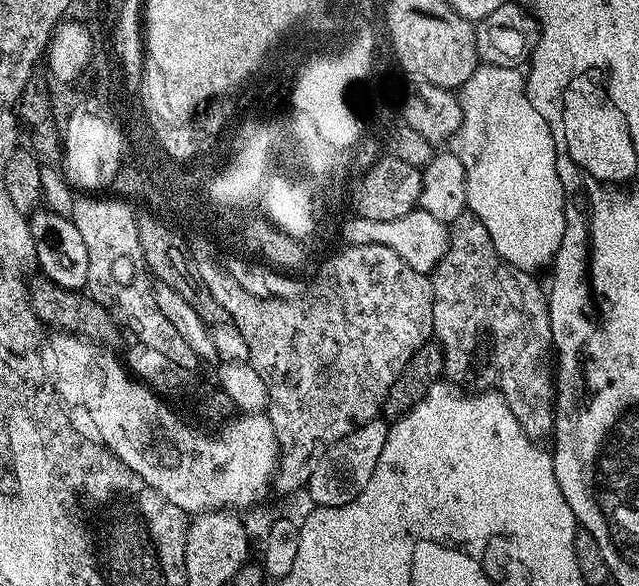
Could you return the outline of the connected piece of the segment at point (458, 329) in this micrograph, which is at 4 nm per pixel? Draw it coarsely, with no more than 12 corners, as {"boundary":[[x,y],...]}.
{"boundary":[[450,223],[430,275],[456,387],[494,388],[530,438],[555,428],[548,295]]}

